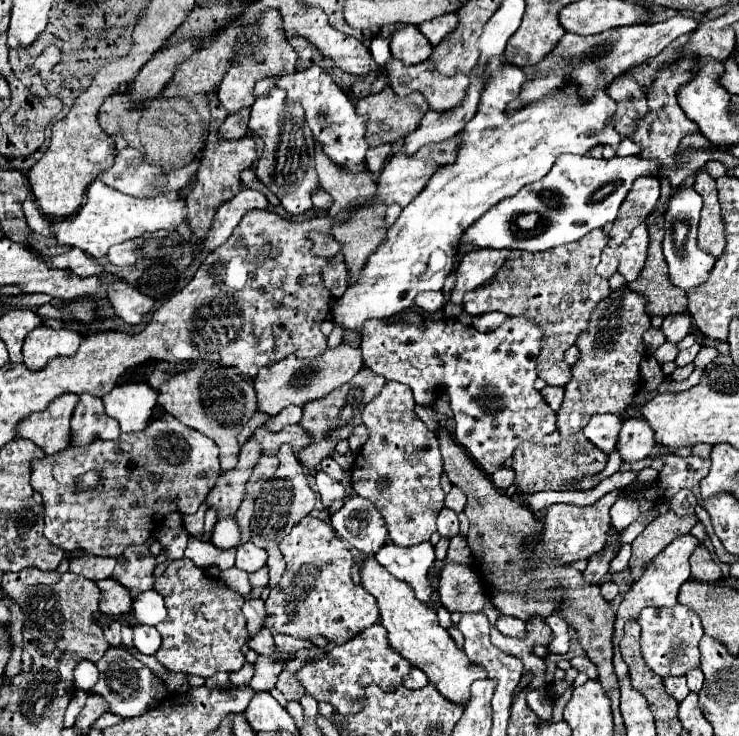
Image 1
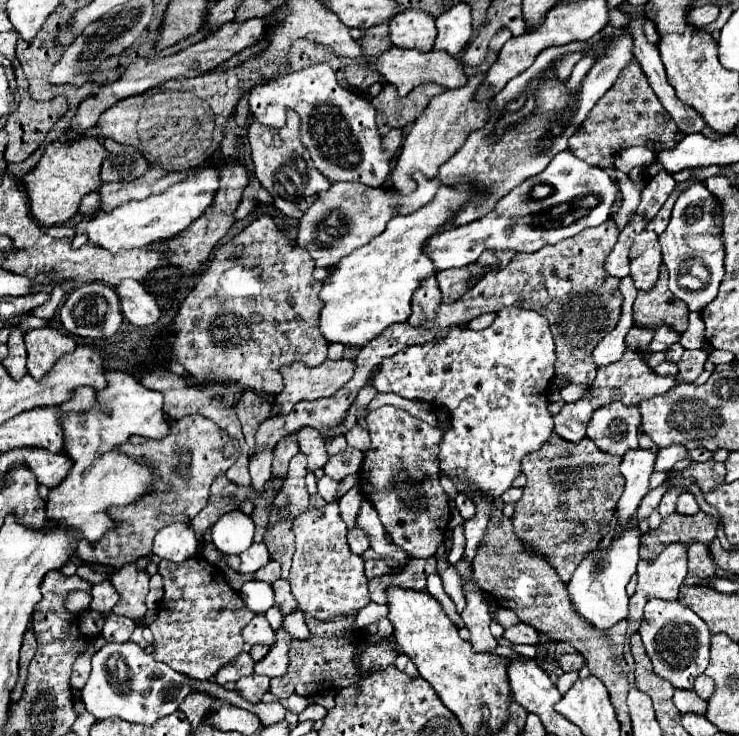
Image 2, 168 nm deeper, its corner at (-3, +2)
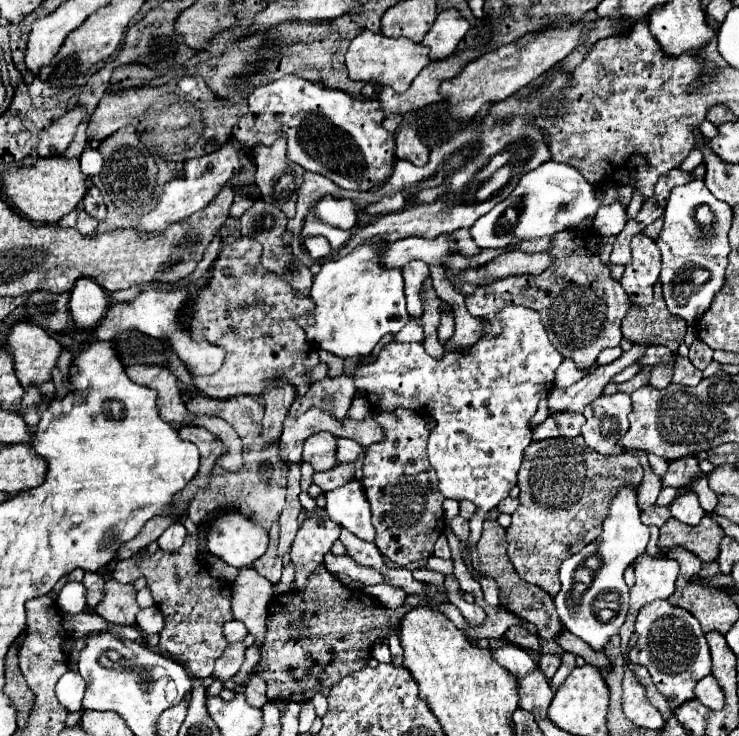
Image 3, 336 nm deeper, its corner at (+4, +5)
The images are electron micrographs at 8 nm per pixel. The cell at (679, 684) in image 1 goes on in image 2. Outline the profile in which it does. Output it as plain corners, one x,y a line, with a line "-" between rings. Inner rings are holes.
675,691
673,703
681,713
705,715
705,711
707,711
707,701
699,699
699,695
695,695
695,691

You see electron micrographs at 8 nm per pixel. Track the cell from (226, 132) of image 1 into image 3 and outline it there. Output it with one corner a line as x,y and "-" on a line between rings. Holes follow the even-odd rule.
92,186
92,188
86,192
86,196
84,196
84,200
82,200
82,206
84,206
84,210
86,210
88,214
92,214
94,218
98,218
98,220
104,220
104,218
106,218
106,204
104,204
102,194
100,194
100,190
98,190
96,186

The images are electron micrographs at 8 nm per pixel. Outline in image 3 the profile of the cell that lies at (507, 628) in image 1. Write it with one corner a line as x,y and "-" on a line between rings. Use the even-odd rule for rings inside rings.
512,626
508,628
508,632
504,634
506,640
522,646
522,648
530,648
530,650
540,650
540,638
536,634
530,634
526,628
522,626

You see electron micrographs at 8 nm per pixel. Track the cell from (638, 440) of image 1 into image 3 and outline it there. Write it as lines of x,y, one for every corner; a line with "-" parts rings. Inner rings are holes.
624,484
618,488
610,504
600,538
586,544
582,552
572,554
568,560
564,560
560,568
562,588
554,596
554,604
560,614
560,620
574,636
588,642
594,650
602,650
626,620
628,586
622,574
626,566
646,550
648,538
650,538
650,530
640,520
636,486

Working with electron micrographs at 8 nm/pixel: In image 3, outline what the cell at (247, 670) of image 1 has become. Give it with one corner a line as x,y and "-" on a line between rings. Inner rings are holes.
244,642
228,644
228,648
224,650
224,654
216,660
214,678
222,680
222,682
228,680
228,678
232,678
232,676
240,670
240,666
242,666
242,662
244,662
244,650
246,650

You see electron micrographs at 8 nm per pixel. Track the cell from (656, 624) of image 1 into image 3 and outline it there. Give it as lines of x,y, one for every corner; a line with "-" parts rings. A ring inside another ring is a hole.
654,600
652,604
640,608
634,632
638,636
638,642
630,650
628,658
648,668
656,688
666,696
670,708
674,710
682,702
694,698
696,682
708,676
712,668
710,650
698,620
690,612
672,606
668,600

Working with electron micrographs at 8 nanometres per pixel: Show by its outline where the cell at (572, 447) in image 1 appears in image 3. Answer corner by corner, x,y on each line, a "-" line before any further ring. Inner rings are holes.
576,436
576,438
548,438
548,440
544,440
544,442
532,442
532,444
526,448
517,480
517,486
520,488
520,506
518,506
518,510
512,514
512,524
506,528
508,556
510,556
510,560
512,560
516,572
520,574
520,578
524,578
524,580
530,582
530,584
540,586
540,588
542,588
544,592
548,592
550,596
556,596
556,592
560,590
560,580
558,580
560,564
562,564
568,556
572,556
574,552
580,552
588,542
594,542
594,540
600,536
600,532
602,532
602,520
604,520
606,514
608,514
608,506
610,506
610,502
612,502
614,494
616,494
616,488
622,486
622,484
626,484
626,482
632,482
634,486
638,486
640,480
642,480
642,466
640,466
640,462
638,462
638,458
632,456
632,454
628,454
628,452
618,454
618,456
602,456
602,454
594,452
592,448
588,448
582,436

